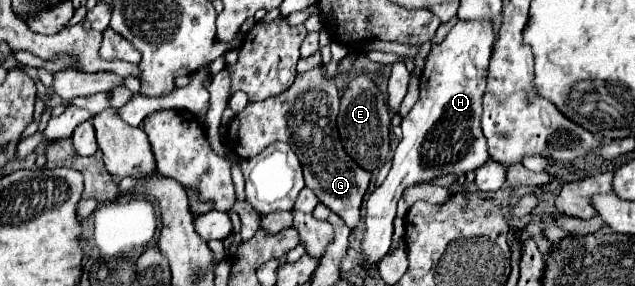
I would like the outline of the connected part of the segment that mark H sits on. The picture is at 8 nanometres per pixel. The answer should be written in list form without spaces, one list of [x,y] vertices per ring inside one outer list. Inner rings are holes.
[[[458,21],[446,35],[442,45],[432,45],[420,77],[420,99],[402,119],[404,137],[392,159],[386,181],[374,189],[366,203],[366,231],[362,237],[364,267],[378,265],[390,251],[392,221],[402,191],[416,183],[432,181],[444,173],[468,173],[484,165],[490,155],[486,137],[482,135],[482,89],[486,87],[486,69],[494,45],[494,27],[490,21]]]

